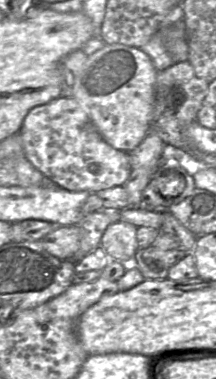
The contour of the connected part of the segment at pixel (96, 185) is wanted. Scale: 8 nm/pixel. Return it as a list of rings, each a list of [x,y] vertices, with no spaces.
[[[59,97],[31,109],[19,134],[25,158],[55,185],[67,191],[97,193],[123,186],[131,174],[129,153],[110,146],[73,97]]]

